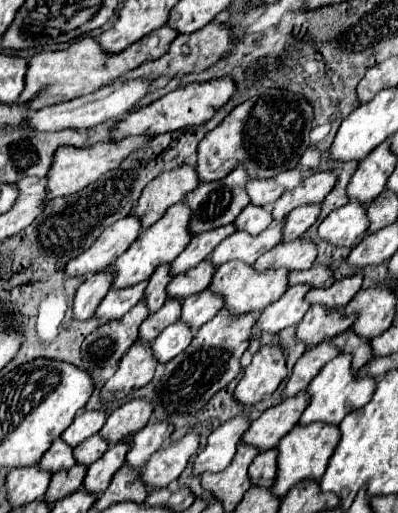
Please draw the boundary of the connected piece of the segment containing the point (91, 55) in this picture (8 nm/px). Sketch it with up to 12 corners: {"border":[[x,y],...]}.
{"border":[[170,25],[120,53],[94,37],[30,59],[18,101],[38,111],[94,93],[150,59],[178,35]]}

